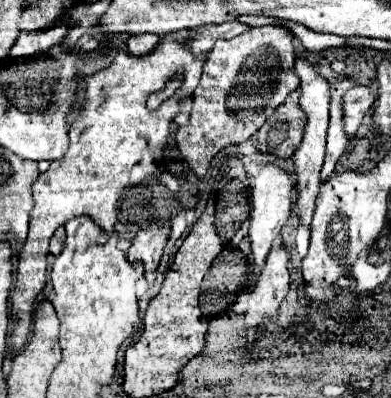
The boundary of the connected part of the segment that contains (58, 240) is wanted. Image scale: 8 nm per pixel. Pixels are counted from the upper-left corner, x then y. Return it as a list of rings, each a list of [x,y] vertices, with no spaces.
[[[58,227],[52,235],[52,241],[50,241],[50,253],[52,255],[58,255],[62,251],[62,245],[64,245],[64,227]]]

